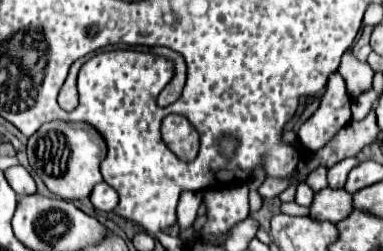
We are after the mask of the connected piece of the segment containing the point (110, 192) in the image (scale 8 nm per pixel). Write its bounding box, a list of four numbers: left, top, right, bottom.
[89,182,119,212]

